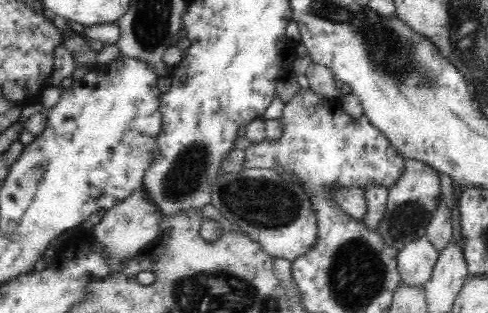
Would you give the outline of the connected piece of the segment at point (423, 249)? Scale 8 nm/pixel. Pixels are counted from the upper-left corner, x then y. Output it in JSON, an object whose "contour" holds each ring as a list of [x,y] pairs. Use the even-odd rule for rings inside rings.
{"contour":[[[425,238],[403,246],[397,255],[398,271],[403,282],[419,289],[425,288],[439,255]]]}

